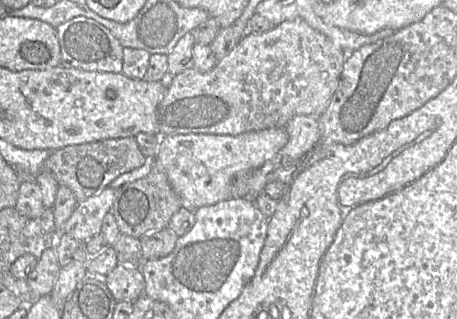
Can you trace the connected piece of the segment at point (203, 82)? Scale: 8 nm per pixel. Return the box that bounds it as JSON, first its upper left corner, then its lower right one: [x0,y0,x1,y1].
[158,18,347,136]

